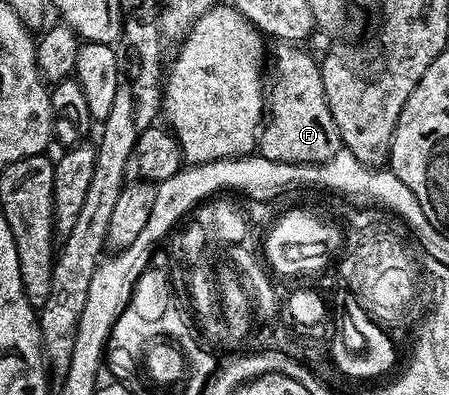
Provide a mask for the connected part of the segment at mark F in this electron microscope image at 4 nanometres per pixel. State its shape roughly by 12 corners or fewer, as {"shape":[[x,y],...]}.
{"shape":[[273,53],[260,148],[322,165],[342,152],[318,58]]}

